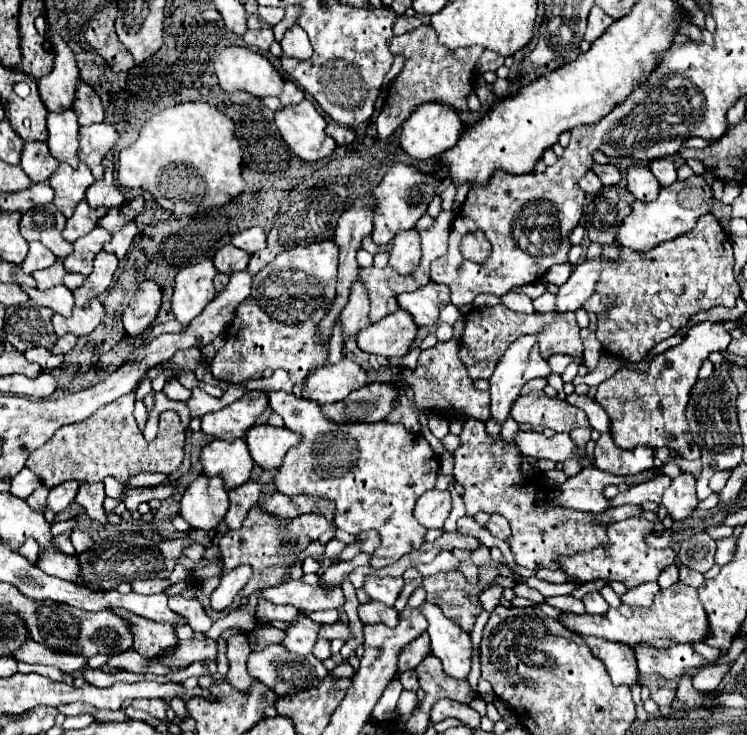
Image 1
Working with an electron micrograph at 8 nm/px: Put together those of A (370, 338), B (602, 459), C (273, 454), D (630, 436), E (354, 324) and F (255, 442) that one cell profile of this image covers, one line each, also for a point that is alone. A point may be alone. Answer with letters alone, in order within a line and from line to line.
A
B
C F
D
E

